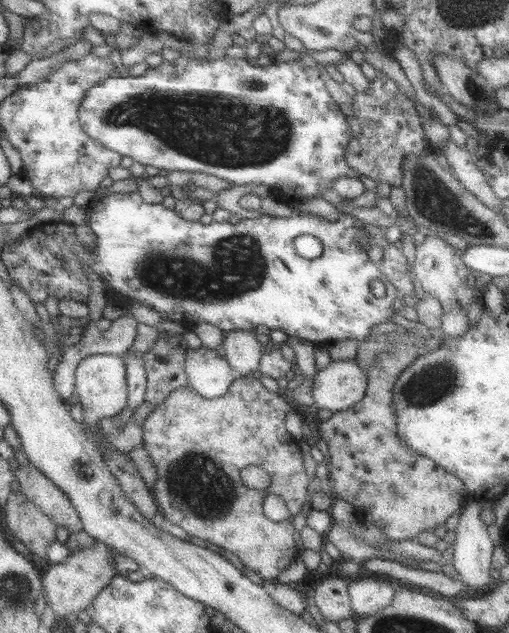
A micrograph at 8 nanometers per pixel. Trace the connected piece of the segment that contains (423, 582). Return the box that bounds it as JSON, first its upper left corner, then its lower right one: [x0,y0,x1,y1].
[364,558,466,597]

